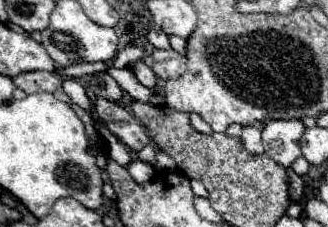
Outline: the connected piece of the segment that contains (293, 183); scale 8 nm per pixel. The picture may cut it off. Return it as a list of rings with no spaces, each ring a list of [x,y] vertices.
[[[288,168],[286,172],[288,172],[288,190],[290,190],[290,200],[292,200],[292,202],[300,202],[302,196],[304,196],[304,182],[302,182],[302,178],[300,178],[292,168]]]

